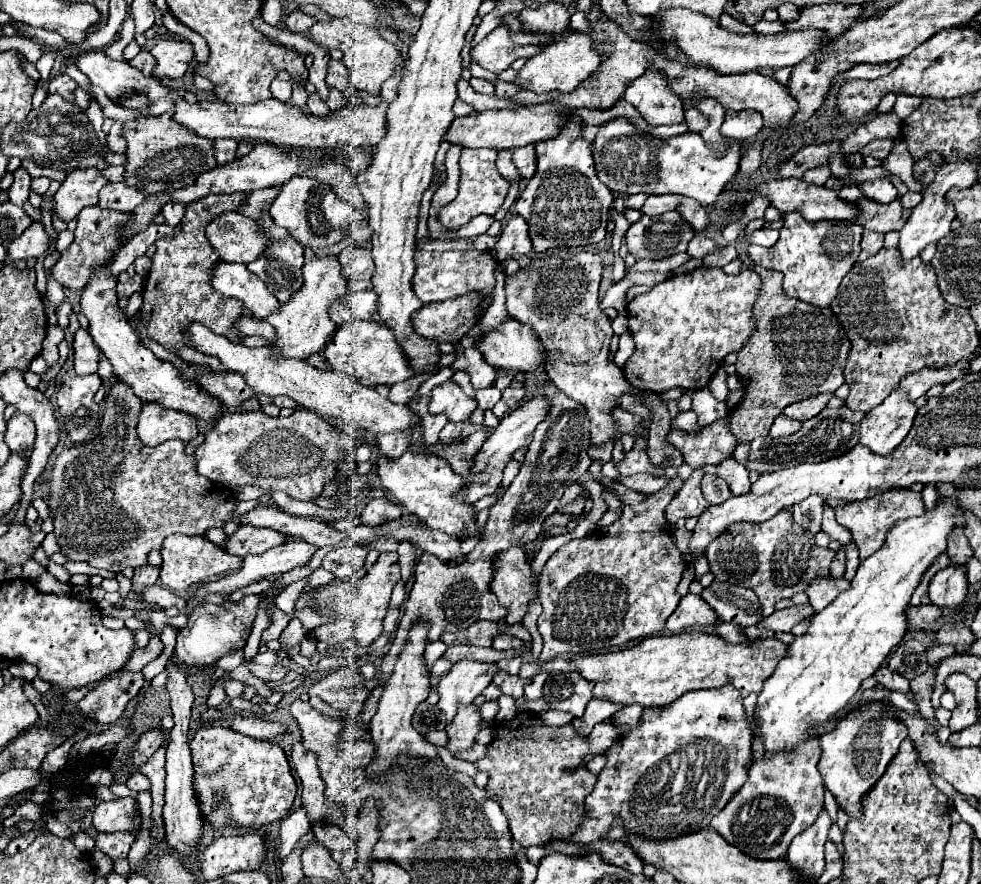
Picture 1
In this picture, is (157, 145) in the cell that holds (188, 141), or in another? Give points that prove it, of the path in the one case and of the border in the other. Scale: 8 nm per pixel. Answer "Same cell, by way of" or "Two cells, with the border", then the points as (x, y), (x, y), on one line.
Same cell, by way of (173, 135)

